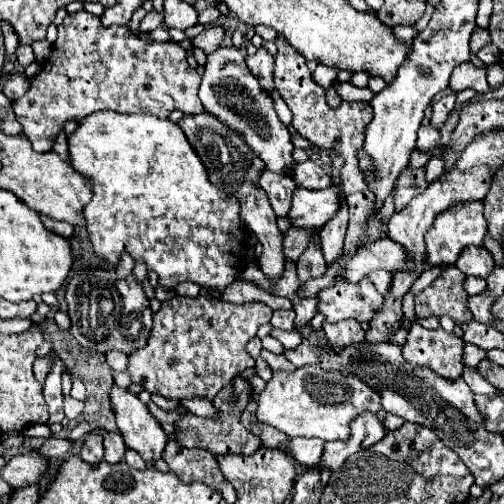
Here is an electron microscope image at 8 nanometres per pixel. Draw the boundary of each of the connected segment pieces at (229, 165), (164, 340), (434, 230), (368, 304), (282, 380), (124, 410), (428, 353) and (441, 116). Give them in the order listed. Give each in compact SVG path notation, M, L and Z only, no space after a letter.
M199 113L195 117L183 115L183 119L179 121L179 127L183 129L183 133L185 133L187 141L191 143L191 147L195 149L195 153L201 157L201 161L209 173L209 181L239 201L239 205L241 205L239 217L243 219L247 229L257 235L259 243L263 245L259 269L269 279L279 279L283 273L283 265L285 265L283 251L281 251L283 235L277 229L277 223L275 223L277 217L271 209L271 203L269 203L265 191L259 187L259 177L265 169L263 161L259 161L259 157L255 157L255 153L251 153L251 149L247 149L247 143L243 141L243 137L239 137L237 133L231 133L231 129L227 129L227 125L223 125L217 117L211 117L209 113Z
M199 295L201 299L195 299L195 297L173 297L173 299L169 299L169 301L165 301L165 303L161 303L161 309L153 315L153 329L151 329L151 333L149 333L149 339L147 339L147 345L145 347L141 347L141 349L137 349L137 351L133 351L133 353L129 353L129 363L127 363L127 371L129 371L129 375L131 375L131 381L133 383L141 383L143 385L143 389L155 389L155 393L159 393L159 395L163 395L163 397L167 397L167 399L185 399L185 397L207 397L207 399L211 399L213 401L213 397L215 397L215 393L219 393L227 383L231 383L231 379L237 375L237 373L241 373L243 369L249 369L249 367L253 367L255 365L255 361L253 361L253 357L245 351L245 345L247 345L247 341L249 339L253 339L255 337L255 333L257 333L257 329L259 329L259 325L263 325L263 323L269 323L269 319L271 319L271 315L273 315L273 311L267 307L267 305L263 305L263 303L247 303L247 305L233 305L233 303L227 303L227 301L219 301L219 299L207 299L207 297L203 297L203 295Z
M479 201L467 203L467 205L453 205L451 209L443 211L431 229L425 233L427 243L427 263L429 265L453 265L459 257L459 253L467 245L483 245L483 235L487 233L487 221L483 217L483 205Z
M369 278L359 283L337 281L331 289L323 289L317 295L317 311L325 315L325 321L337 323L343 319L369 321L383 303L383 295L371 285Z
M265 349L261 351L261 357L271 367L273 377L259 395L259 407L255 411L255 417L261 423L275 427L289 437L319 437L325 441L345 441L349 437L349 423L359 413L377 413L381 407L377 391L353 375L341 371L325 371L317 365L295 367L283 355L273 355Z
M115 385L109 391L109 399L127 447L137 451L149 465L161 459L169 437L163 433L157 419L147 411L147 405L141 403L137 395Z
M413 323L407 343L403 345L403 359L411 367L429 367L439 377L447 381L455 381L463 371L463 341L447 331L439 329L423 329Z
M449 95L449 97L443 97L443 99L435 101L435 103L431 105L431 109L433 109L431 127L441 129L441 125L445 123L445 119L447 119L447 115L453 111L453 107L455 107L455 95Z

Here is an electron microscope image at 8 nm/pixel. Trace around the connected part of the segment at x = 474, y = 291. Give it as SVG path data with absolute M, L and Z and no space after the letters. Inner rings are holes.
M465 277L463 287L465 287L465 291L467 291L469 295L481 295L481 293L485 291L487 283L485 283L485 279L481 279L481 277Z

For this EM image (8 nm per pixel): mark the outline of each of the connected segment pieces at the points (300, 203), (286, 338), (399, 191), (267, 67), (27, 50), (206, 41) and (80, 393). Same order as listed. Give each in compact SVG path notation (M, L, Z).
M295 189L291 199L291 209L287 213L293 227L299 229L321 229L327 219L339 209L339 193L335 189Z
M273 329L273 331L271 331L271 337L275 337L277 341L281 341L281 345L283 345L285 349L295 349L295 347L301 345L301 341L303 341L303 337L301 337L299 331L287 333L287 331L281 331L281 329Z
M403 169L393 193L395 211L401 211L415 195L423 193L425 189L427 189L425 169Z
M259 47L253 57L247 57L247 65L249 65L251 73L255 73L255 77L259 77L259 83L267 91L271 91L273 89L273 57L263 47Z
M19 45L19 49L17 49L17 61L23 65L23 67L27 67L27 65L31 65L33 61L35 61L35 55L33 55L33 49L31 49L31 45Z
M207 27L201 35L193 37L191 43L193 43L193 47L201 49L207 55L207 53L213 53L217 49L217 45L221 43L223 37L225 37L225 31L221 27Z
M67 370L68 374L72 378L72 390L70 395L79 400L84 402L86 397L86 388L83 382L73 373L71 370Z

